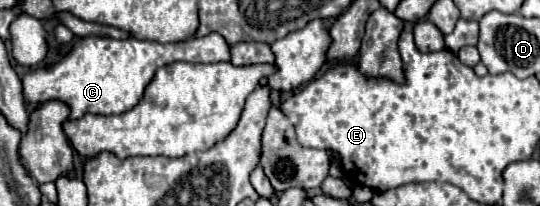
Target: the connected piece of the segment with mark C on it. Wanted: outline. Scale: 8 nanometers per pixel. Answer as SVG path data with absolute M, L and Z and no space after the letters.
M218 33L206 37L190 37L188 41L178 43L158 43L148 39L110 39L110 37L84 37L74 49L62 57L54 67L34 69L24 75L24 99L28 103L42 103L50 99L64 101L72 113L70 119L78 119L86 113L114 115L130 111L142 97L144 87L154 77L154 71L162 65L176 61L190 63L216 63L230 61L230 49Z

